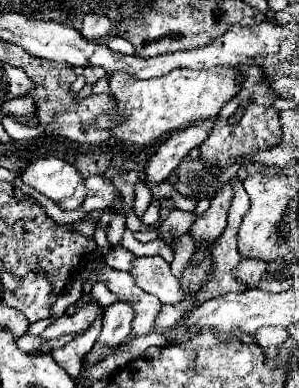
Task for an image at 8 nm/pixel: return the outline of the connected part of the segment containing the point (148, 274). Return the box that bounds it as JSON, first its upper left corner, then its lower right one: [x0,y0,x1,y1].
[131,257,185,305]

